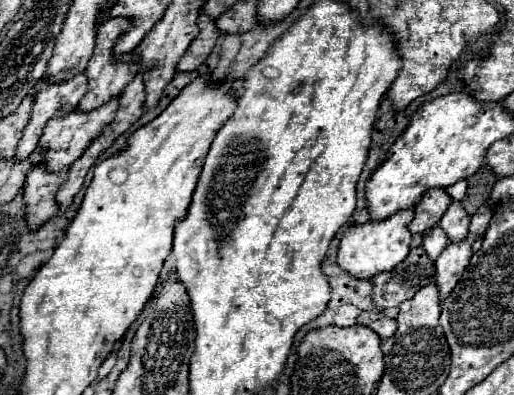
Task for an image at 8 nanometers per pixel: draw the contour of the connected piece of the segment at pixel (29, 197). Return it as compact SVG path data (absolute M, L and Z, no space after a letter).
M43 164L35 166L33 172L27 174L23 186L23 202L25 202L25 220L31 230L41 228L47 220L51 220L57 214L55 192L59 190L59 184L63 184L65 178L67 170L51 174L43 168Z

